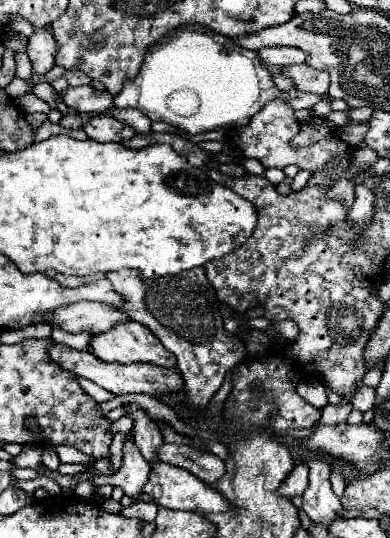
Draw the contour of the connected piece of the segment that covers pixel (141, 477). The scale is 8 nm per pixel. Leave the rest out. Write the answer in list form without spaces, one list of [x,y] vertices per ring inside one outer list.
[[[129,439],[129,441],[125,441],[123,465],[117,473],[113,473],[111,476],[91,476],[86,473],[78,473],[75,478],[78,483],[91,480],[96,487],[106,484],[119,486],[125,491],[125,495],[137,497],[137,495],[141,495],[141,489],[149,479],[149,467],[151,465],[145,463],[145,459],[141,459],[141,451],[137,451],[137,445],[133,443],[133,439]]]

